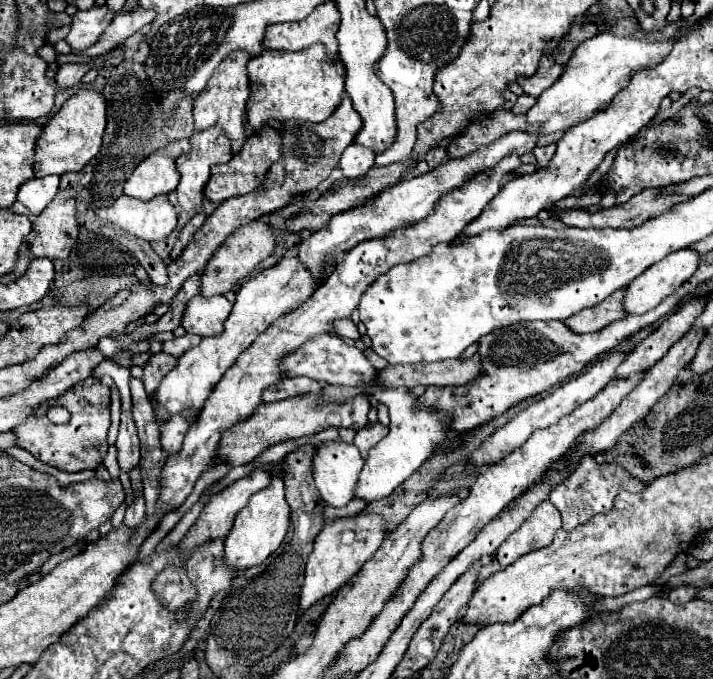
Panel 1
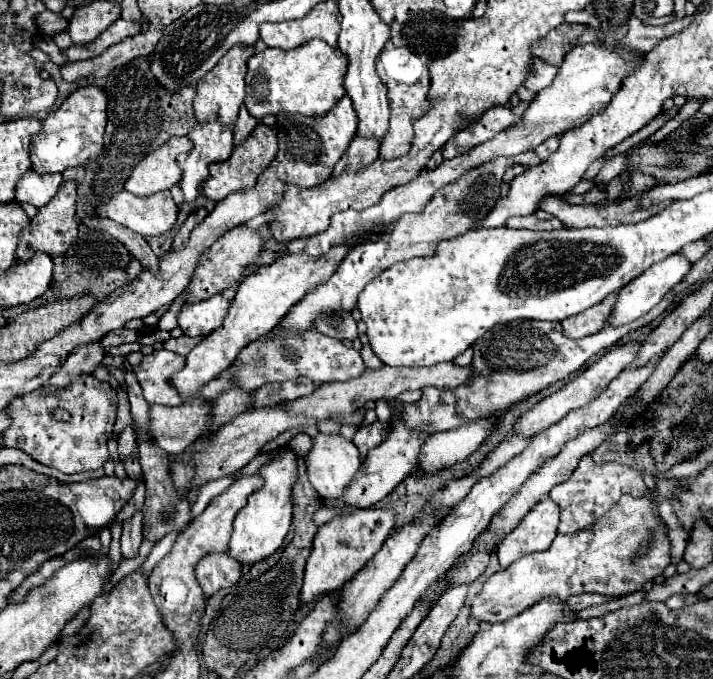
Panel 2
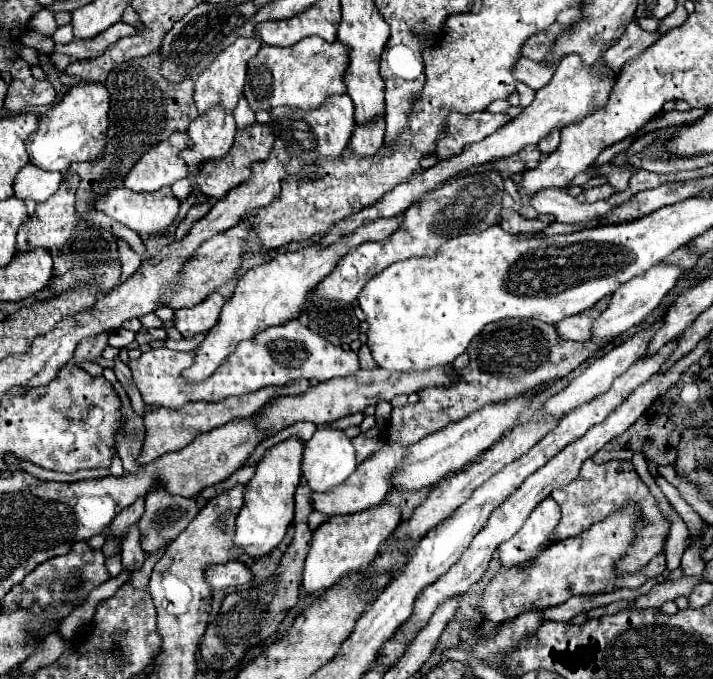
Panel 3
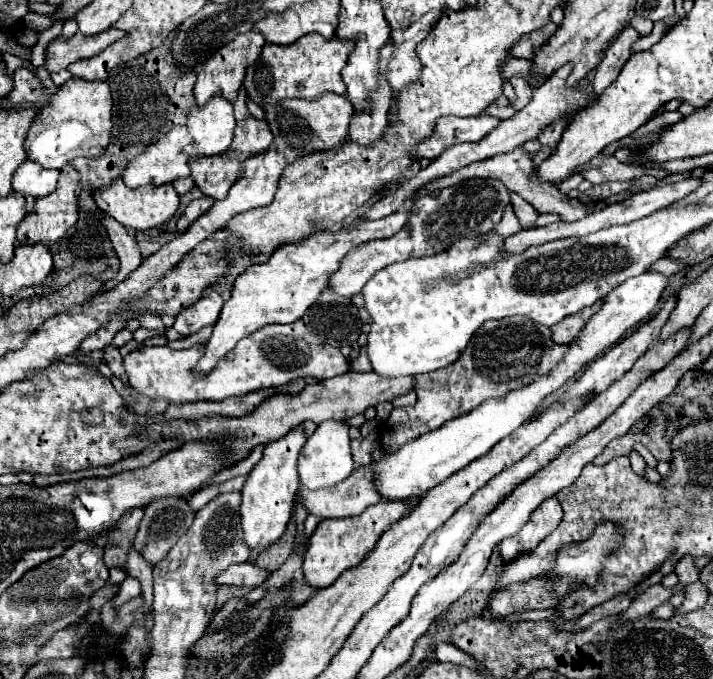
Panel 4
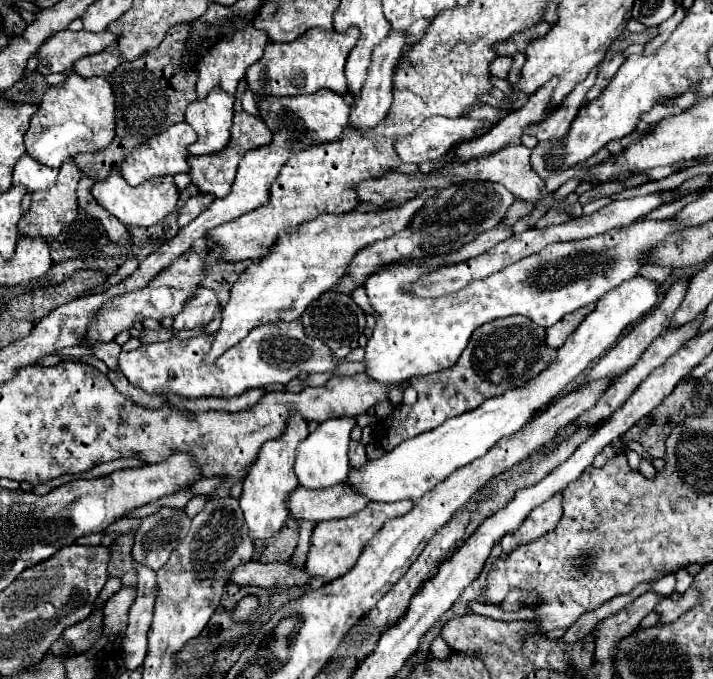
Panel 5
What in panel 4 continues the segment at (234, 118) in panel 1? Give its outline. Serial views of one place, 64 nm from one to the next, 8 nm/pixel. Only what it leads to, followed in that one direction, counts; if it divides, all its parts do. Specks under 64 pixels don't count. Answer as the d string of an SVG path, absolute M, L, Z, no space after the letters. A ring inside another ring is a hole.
M250 30L246 34L238 34L232 42L224 44L220 50L216 50L216 54L212 58L208 58L204 62L204 66L200 68L198 72L198 82L194 86L194 96L196 96L196 102L202 106L206 104L212 96L224 96L226 100L234 102L236 100L236 94L238 94L238 88L242 86L244 82L244 74L246 74L246 68L256 62L256 58L262 54L262 48L264 48L266 40L260 32L256 30Z

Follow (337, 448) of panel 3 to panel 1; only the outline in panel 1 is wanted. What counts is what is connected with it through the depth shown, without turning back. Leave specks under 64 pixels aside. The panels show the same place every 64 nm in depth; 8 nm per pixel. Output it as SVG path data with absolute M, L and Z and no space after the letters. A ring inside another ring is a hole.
M320 442L314 454L314 482L322 500L330 506L346 506L354 498L362 456L354 444Z

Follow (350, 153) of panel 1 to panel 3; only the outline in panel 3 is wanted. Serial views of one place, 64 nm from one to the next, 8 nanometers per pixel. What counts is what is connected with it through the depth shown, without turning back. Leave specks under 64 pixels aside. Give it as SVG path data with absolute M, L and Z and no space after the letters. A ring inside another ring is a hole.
M378 118L376 122L366 122L366 124L356 124L352 130L350 138L350 150L362 156L372 156L384 142L384 118Z

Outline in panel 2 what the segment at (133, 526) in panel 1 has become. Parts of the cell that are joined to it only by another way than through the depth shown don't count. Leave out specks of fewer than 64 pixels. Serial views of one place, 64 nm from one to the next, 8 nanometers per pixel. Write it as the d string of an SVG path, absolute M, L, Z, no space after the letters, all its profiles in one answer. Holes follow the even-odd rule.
M136 512L122 528L122 558L136 558L142 544L142 512Z

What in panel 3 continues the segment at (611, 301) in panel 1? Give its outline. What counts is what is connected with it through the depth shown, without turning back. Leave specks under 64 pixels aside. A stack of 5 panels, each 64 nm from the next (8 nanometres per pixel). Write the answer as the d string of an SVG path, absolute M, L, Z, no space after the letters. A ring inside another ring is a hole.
M610 296L602 298L592 310L584 310L584 314L576 314L576 318L564 318L564 322L556 324L556 332L562 340L574 340L574 342L584 342L590 338L590 326L592 320L600 316L600 312L608 306Z

